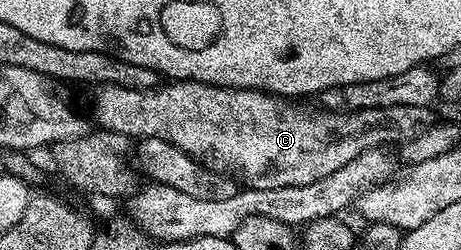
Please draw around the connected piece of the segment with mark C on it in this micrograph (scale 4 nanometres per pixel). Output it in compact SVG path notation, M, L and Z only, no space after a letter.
M176 81L173 83L162 83L159 84L156 89L133 89L132 87L128 87L127 85L111 85L109 83L102 83L97 86L98 89L94 93L94 121L99 130L105 131L107 133L119 133L120 135L124 135L125 137L129 137L131 139L141 139L143 137L151 137L152 139L164 139L167 140L168 143L174 144L176 147L180 149L182 152L186 152L190 157L197 160L200 164L206 165L214 172L225 173L227 176L240 179L241 184L243 186L249 187L251 189L254 188L280 188L280 187L297 187L300 184L310 184L315 182L318 179L322 179L326 175L332 175L334 171L339 170L344 167L346 163L351 163L352 160L356 159L361 155L362 152L368 152L370 150L377 150L377 145L382 145L385 141L394 141L397 142L399 139L402 141L411 141L413 137L420 134L427 128L429 125L435 124L436 117L433 117L430 114L431 110L427 108L425 105L393 105L392 107L380 107L379 109L351 109L349 111L341 111L342 113L333 113L330 109L313 109L310 105L301 105L303 102L298 99L287 99L285 97L279 97L272 93L263 93L261 89L225 89L224 87L220 87L219 85L209 85L208 83L200 83L199 81Z

